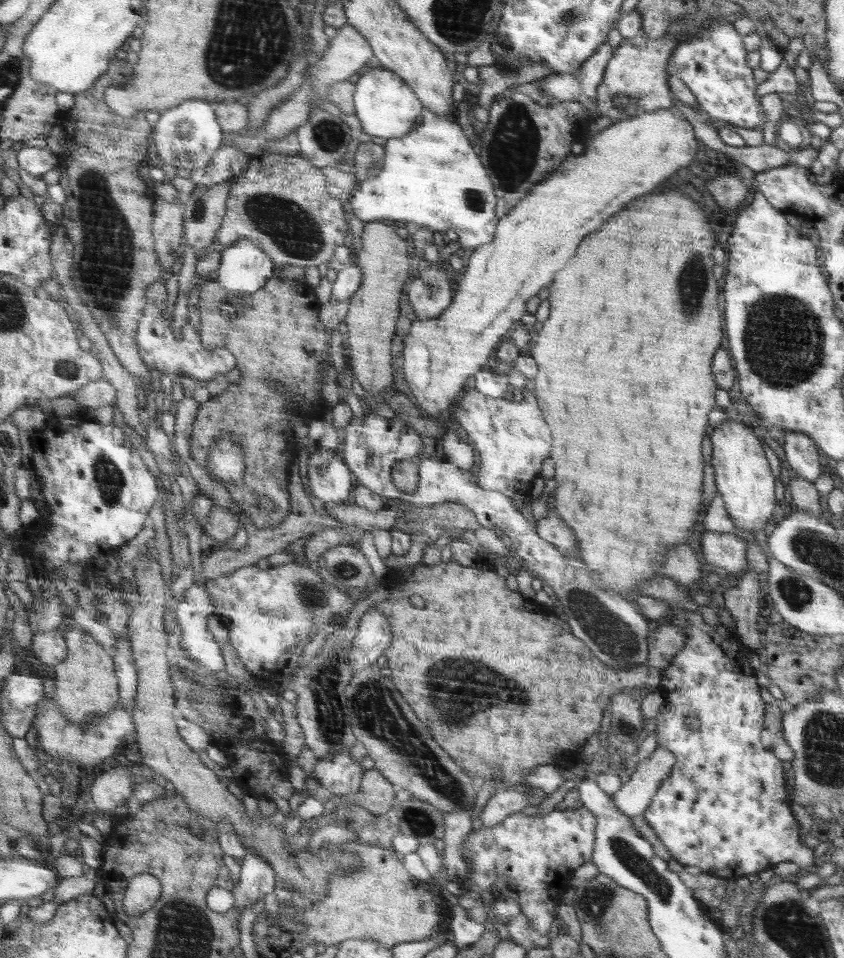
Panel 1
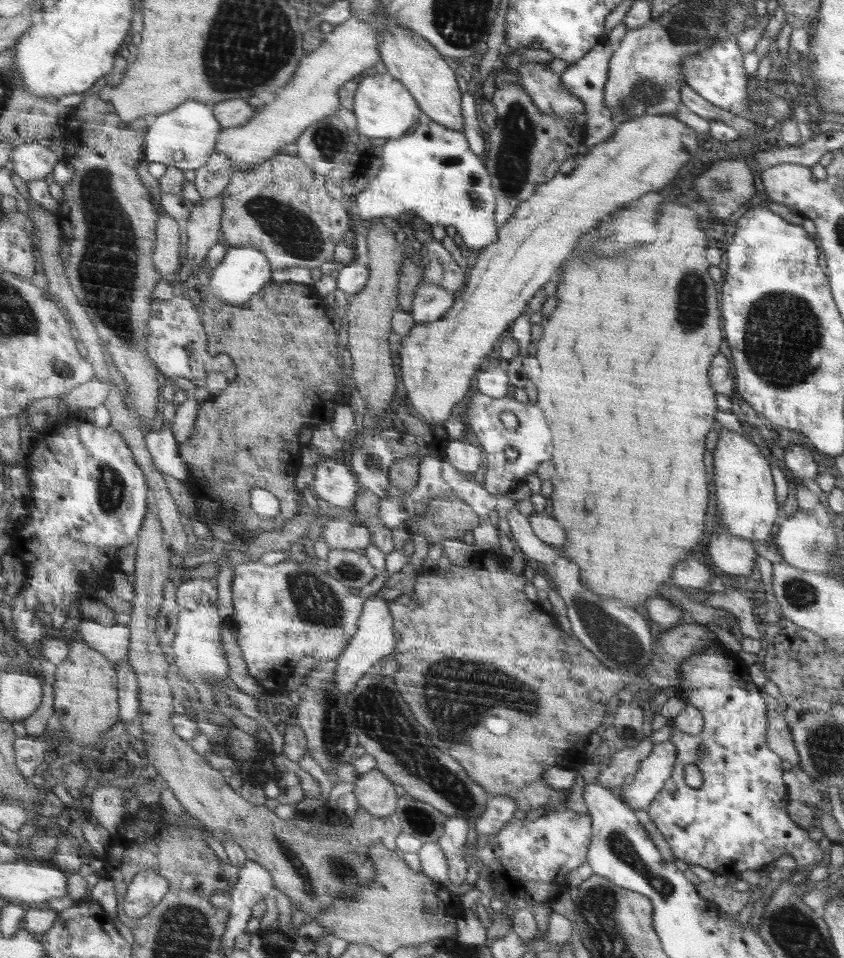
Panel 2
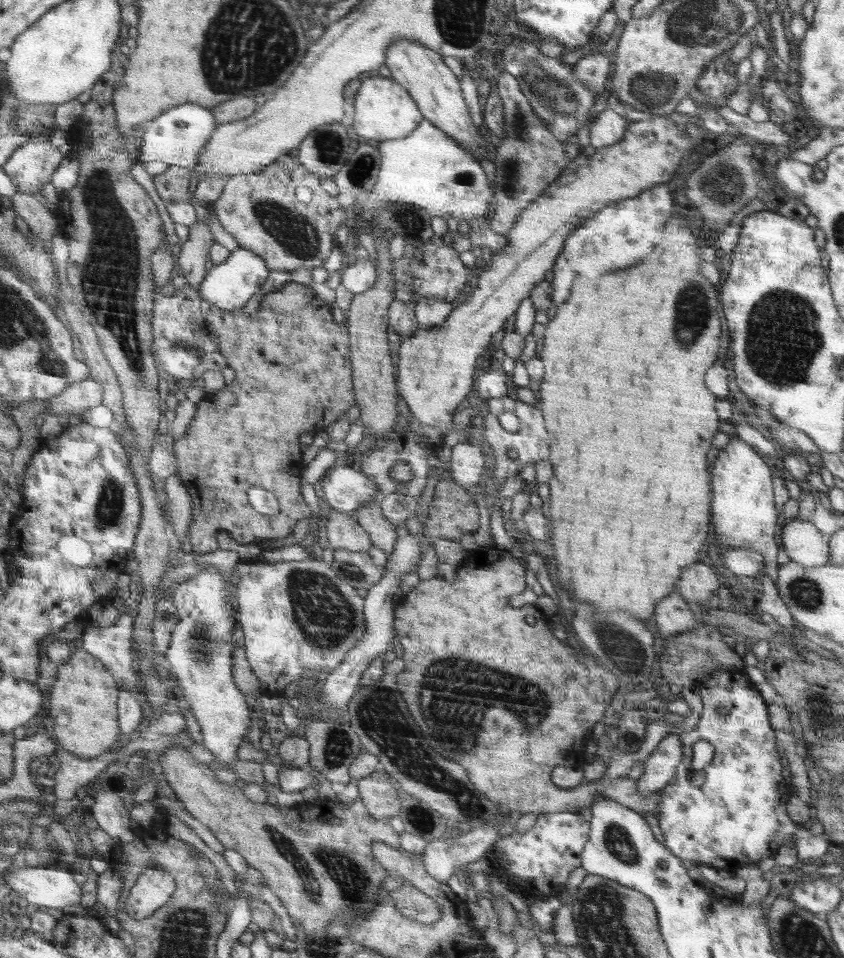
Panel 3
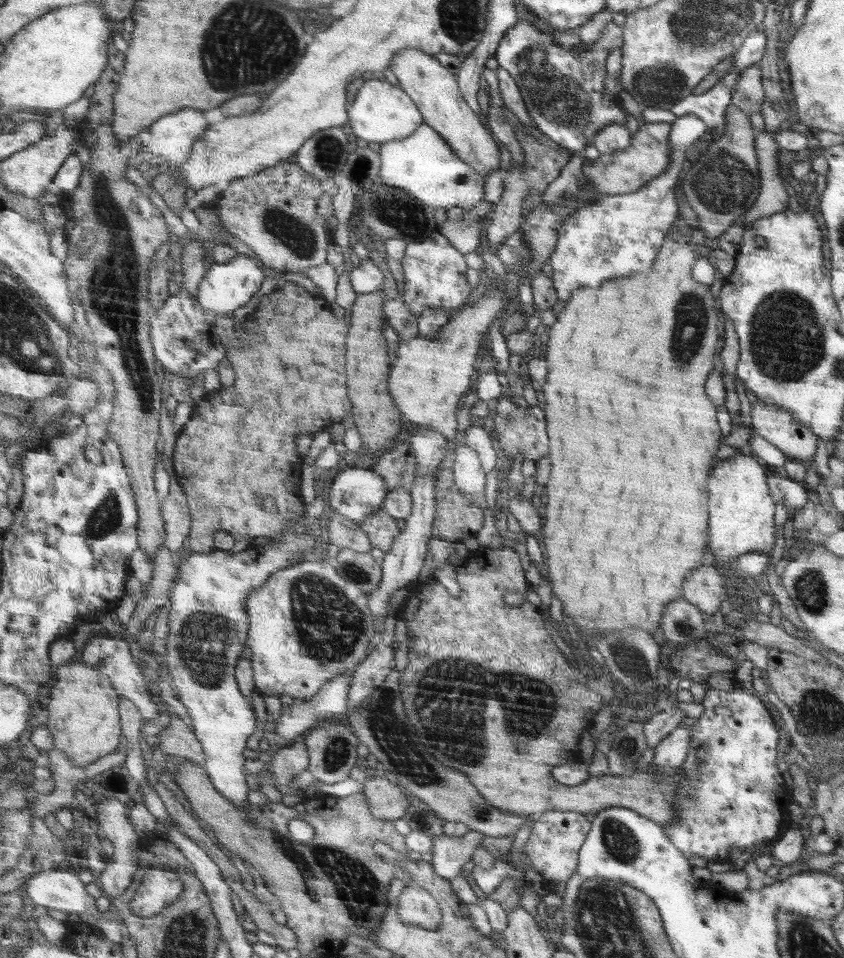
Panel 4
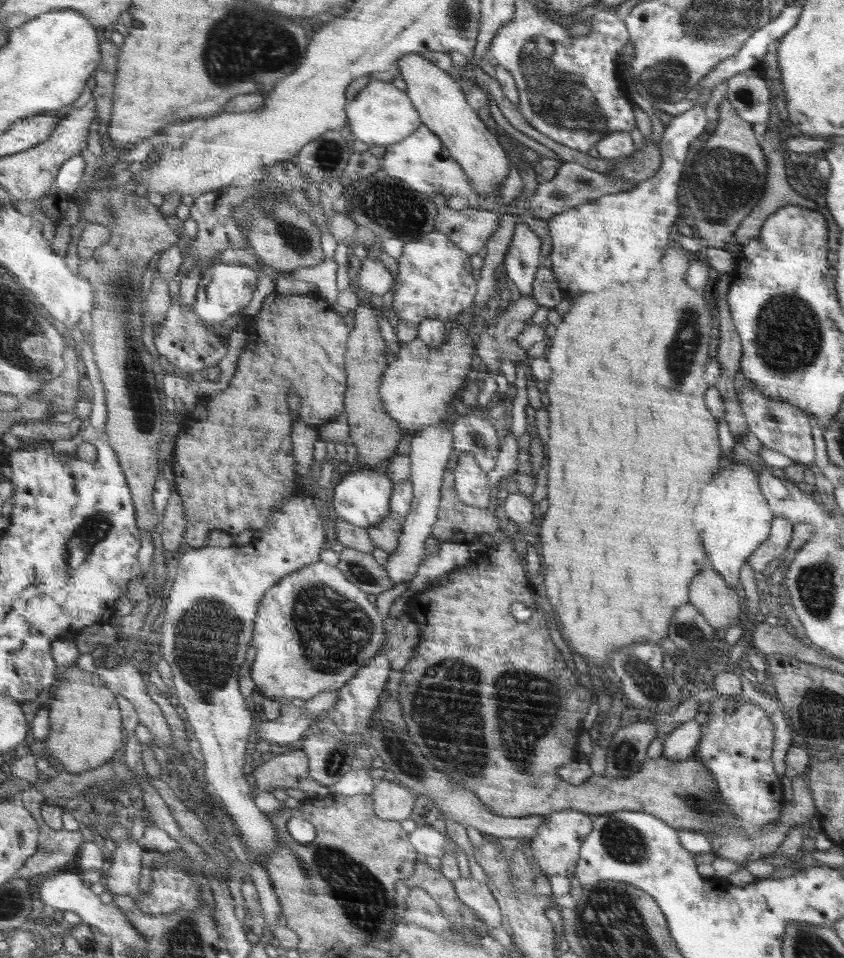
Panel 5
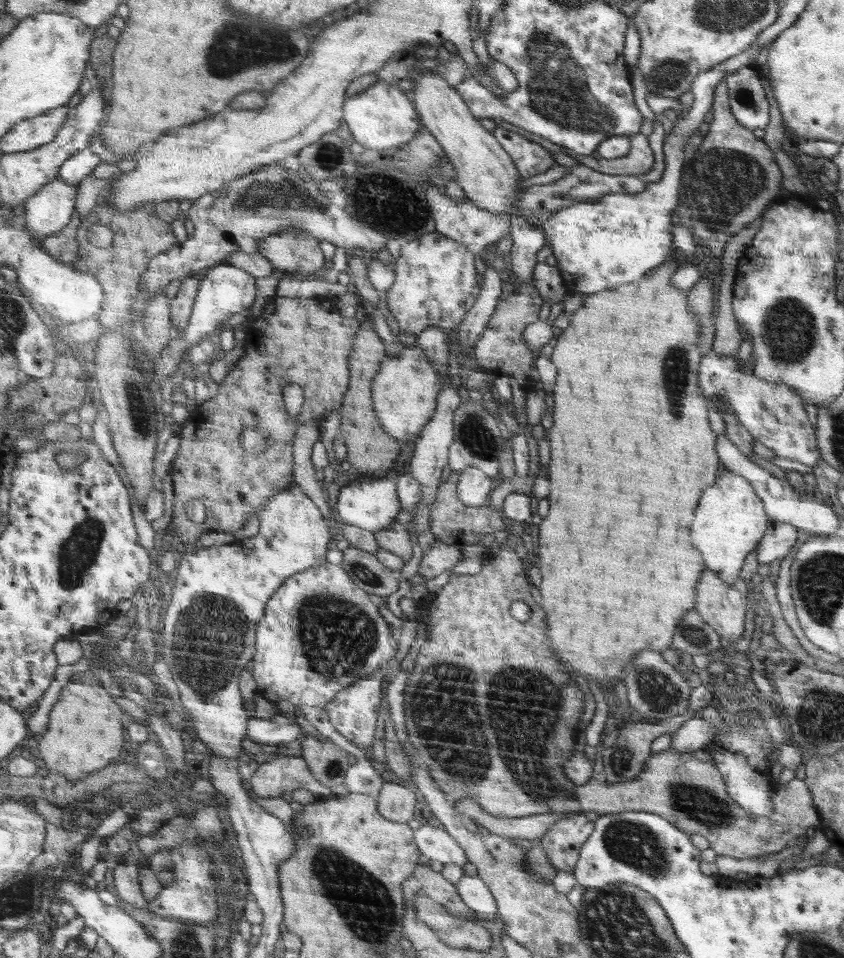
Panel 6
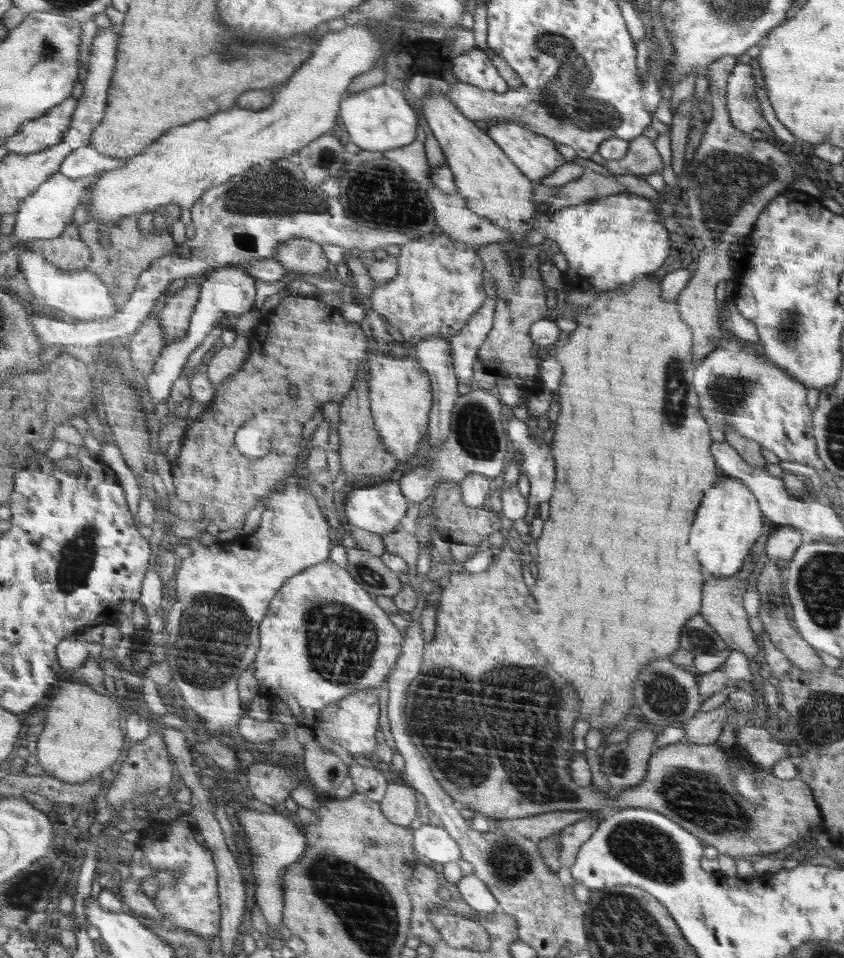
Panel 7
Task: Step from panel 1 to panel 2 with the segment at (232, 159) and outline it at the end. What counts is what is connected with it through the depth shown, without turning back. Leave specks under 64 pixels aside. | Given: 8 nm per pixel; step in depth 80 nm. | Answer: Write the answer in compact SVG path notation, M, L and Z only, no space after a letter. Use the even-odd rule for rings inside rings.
M212 153L210 160L195 170L195 187L202 199L220 195L237 170L224 153Z

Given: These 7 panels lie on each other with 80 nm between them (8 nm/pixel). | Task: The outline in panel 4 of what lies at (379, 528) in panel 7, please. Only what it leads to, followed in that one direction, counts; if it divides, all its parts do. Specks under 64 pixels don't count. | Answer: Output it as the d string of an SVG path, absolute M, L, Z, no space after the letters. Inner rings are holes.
M348 468L330 484L330 505L335 513L359 525L370 513L378 512L388 494L387 482L370 469Z

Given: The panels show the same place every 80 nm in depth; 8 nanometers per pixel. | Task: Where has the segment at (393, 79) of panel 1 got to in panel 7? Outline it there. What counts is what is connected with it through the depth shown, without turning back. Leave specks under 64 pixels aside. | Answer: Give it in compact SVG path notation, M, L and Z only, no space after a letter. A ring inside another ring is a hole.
M389 82L344 97L340 103L340 118L348 129L350 142L354 142L362 150L390 151L414 143L416 140L418 124L414 110Z

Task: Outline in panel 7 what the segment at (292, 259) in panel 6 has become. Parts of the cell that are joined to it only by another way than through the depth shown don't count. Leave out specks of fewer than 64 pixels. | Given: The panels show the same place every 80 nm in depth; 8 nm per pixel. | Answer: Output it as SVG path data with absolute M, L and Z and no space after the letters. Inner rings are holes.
M290 239L278 248L275 260L288 271L322 275L328 262L320 244L308 239Z

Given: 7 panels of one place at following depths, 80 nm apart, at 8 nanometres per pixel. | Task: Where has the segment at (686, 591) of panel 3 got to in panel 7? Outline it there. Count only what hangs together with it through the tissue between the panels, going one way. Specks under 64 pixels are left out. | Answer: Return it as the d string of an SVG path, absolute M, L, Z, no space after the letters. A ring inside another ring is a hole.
M710 576L710 580L708 580L706 584L708 584L708 588L704 588L703 606L702 610L700 611L700 615L706 619L706 622L708 622L708 624L710 624L714 630L717 631L718 636L721 636L721 639L727 646L729 646L732 650L741 650L754 666L754 660L751 658L758 654L758 642L756 642L754 638L755 634L753 633L752 629L750 629L750 625L748 624L749 616L743 608L742 596L737 592L738 581L733 578L717 579Z

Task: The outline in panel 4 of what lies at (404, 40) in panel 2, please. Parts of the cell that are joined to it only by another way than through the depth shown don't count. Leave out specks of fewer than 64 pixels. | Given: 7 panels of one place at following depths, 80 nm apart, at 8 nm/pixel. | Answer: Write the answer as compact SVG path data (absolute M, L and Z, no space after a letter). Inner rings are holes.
M414 48L396 52L389 69L398 79L400 88L403 88L404 92L407 92L418 105L423 114L423 123L436 129L436 132L443 136L443 139L465 163L472 165L480 176L488 176L500 169L498 168L498 164L501 164L498 146L490 136L490 132L476 118L476 112L467 103L466 98L462 98L463 94L458 92L457 76L450 74L431 54Z

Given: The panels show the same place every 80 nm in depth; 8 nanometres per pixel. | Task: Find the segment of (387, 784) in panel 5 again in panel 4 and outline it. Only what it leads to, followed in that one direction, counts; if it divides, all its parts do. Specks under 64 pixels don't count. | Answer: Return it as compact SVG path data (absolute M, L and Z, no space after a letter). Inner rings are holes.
M386 774L370 777L363 782L363 795L370 802L372 816L380 820L403 818L408 806L406 792Z

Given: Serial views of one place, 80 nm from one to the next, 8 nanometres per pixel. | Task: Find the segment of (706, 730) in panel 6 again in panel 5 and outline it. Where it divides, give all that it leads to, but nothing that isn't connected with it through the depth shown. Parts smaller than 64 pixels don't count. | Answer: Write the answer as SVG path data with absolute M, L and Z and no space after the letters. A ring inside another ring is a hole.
M694 719L680 723L664 739L664 750L661 756L669 760L684 760L692 757L701 737L701 724Z

